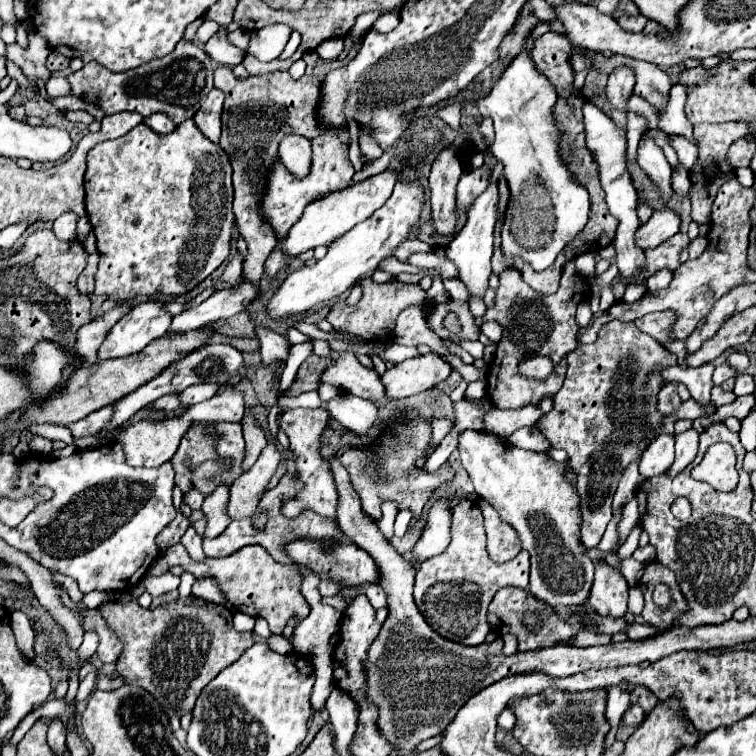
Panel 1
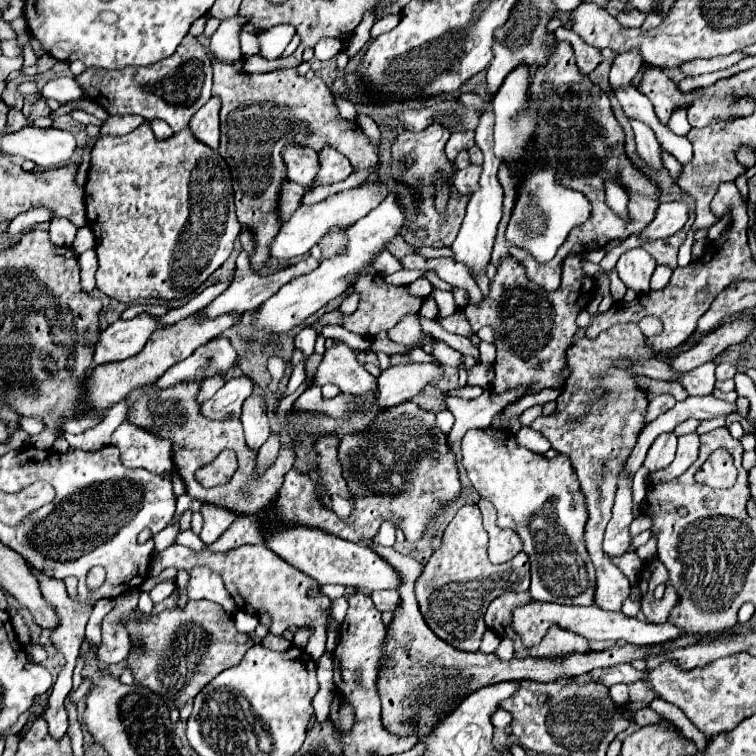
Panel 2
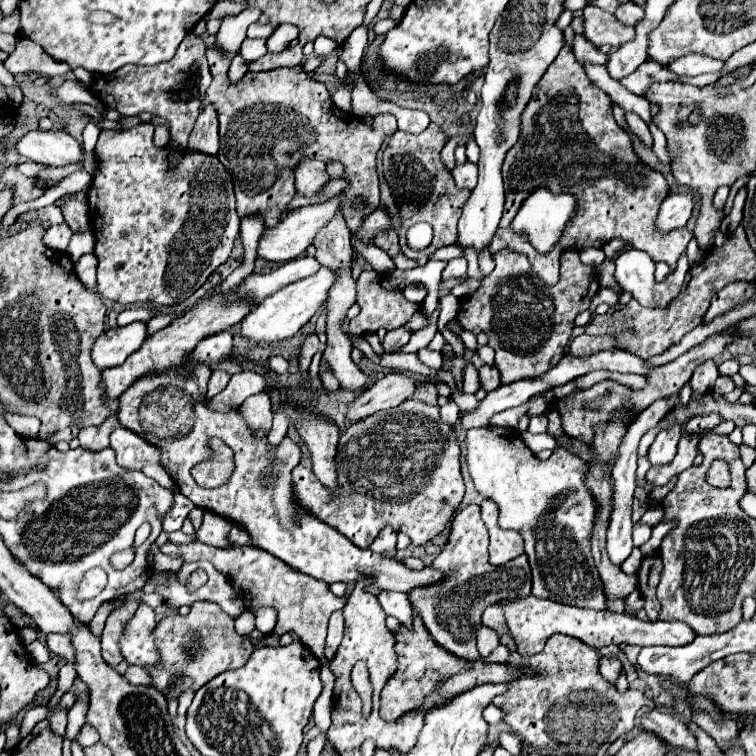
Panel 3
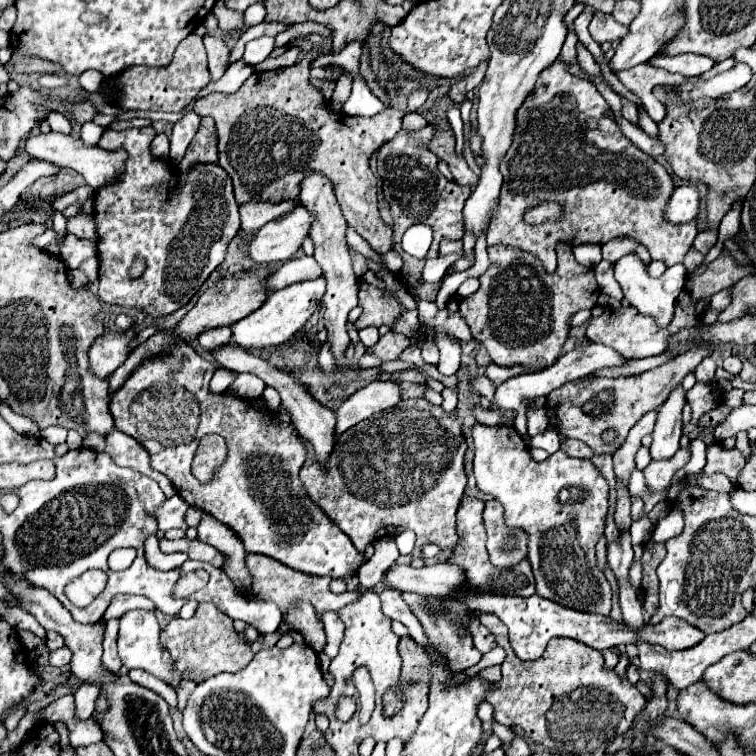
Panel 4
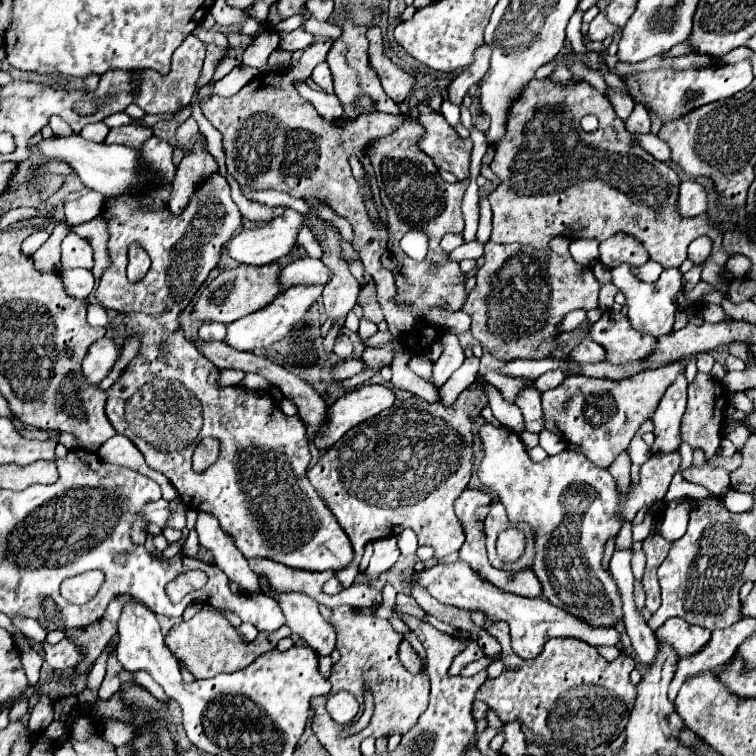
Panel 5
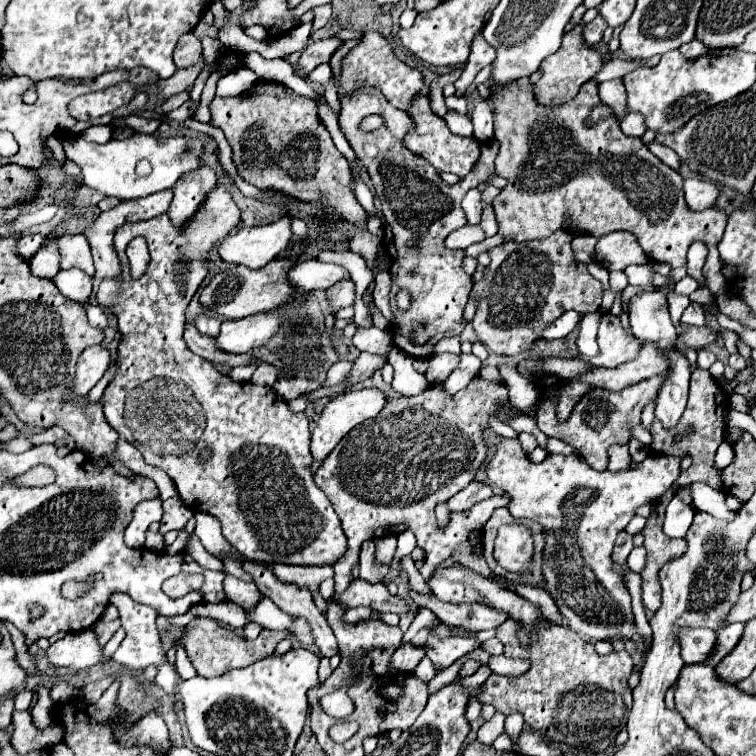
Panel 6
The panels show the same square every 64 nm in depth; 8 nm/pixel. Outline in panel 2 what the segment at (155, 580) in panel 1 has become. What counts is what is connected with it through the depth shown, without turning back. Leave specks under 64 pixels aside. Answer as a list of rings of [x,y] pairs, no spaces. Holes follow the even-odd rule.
[[[172,578],[172,580],[164,580],[164,582],[158,582],[158,584],[150,590],[150,596],[152,596],[154,602],[160,602],[160,600],[164,600],[166,596],[170,596],[174,590],[176,590],[176,578]]]

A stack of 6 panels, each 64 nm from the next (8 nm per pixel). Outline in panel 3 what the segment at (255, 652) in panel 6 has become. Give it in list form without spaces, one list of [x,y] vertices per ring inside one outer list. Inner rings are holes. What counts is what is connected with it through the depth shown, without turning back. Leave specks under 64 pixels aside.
[[[194,602],[186,616],[174,612],[162,618],[152,630],[160,660],[152,666],[146,666],[146,672],[152,678],[152,686],[162,692],[166,700],[172,700],[186,690],[196,692],[214,676],[226,670],[244,666],[254,650],[254,644],[248,636],[236,634],[232,624],[232,616],[222,612],[218,604],[210,602]]]

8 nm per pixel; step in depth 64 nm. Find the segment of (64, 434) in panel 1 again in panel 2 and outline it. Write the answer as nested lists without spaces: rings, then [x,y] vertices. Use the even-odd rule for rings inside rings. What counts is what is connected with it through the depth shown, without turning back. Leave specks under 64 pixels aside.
[[[20,418],[18,424],[20,424],[20,428],[22,428],[24,432],[28,432],[30,436],[40,434],[42,430],[46,430],[44,422],[42,422],[42,420],[36,420],[36,418]]]

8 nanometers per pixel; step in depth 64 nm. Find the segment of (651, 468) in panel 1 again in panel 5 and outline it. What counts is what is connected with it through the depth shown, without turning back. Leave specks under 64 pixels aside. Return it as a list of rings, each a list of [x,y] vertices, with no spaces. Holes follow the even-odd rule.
[[[684,374],[676,378],[676,382],[666,390],[664,398],[660,400],[652,422],[654,422],[654,444],[652,454],[670,454],[676,452],[680,446],[680,420],[686,408],[686,388],[688,382]]]

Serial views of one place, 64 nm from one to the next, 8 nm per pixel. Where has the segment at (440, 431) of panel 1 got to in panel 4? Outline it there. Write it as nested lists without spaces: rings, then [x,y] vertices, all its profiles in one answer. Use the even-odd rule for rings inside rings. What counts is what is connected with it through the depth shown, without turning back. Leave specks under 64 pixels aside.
[[[446,388],[444,392],[442,392],[442,398],[444,398],[444,404],[442,404],[442,408],[444,408],[444,412],[446,414],[452,414],[454,410],[456,410],[456,390],[450,390],[450,388]]]

